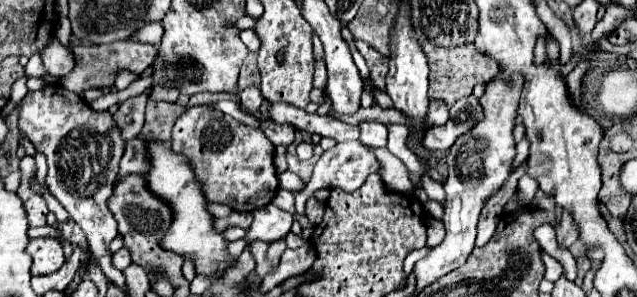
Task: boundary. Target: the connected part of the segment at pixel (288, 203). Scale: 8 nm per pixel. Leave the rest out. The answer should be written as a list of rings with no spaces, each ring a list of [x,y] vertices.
[[[278,189],[272,203],[289,213],[296,213],[294,211],[294,195],[292,195],[292,191]]]

